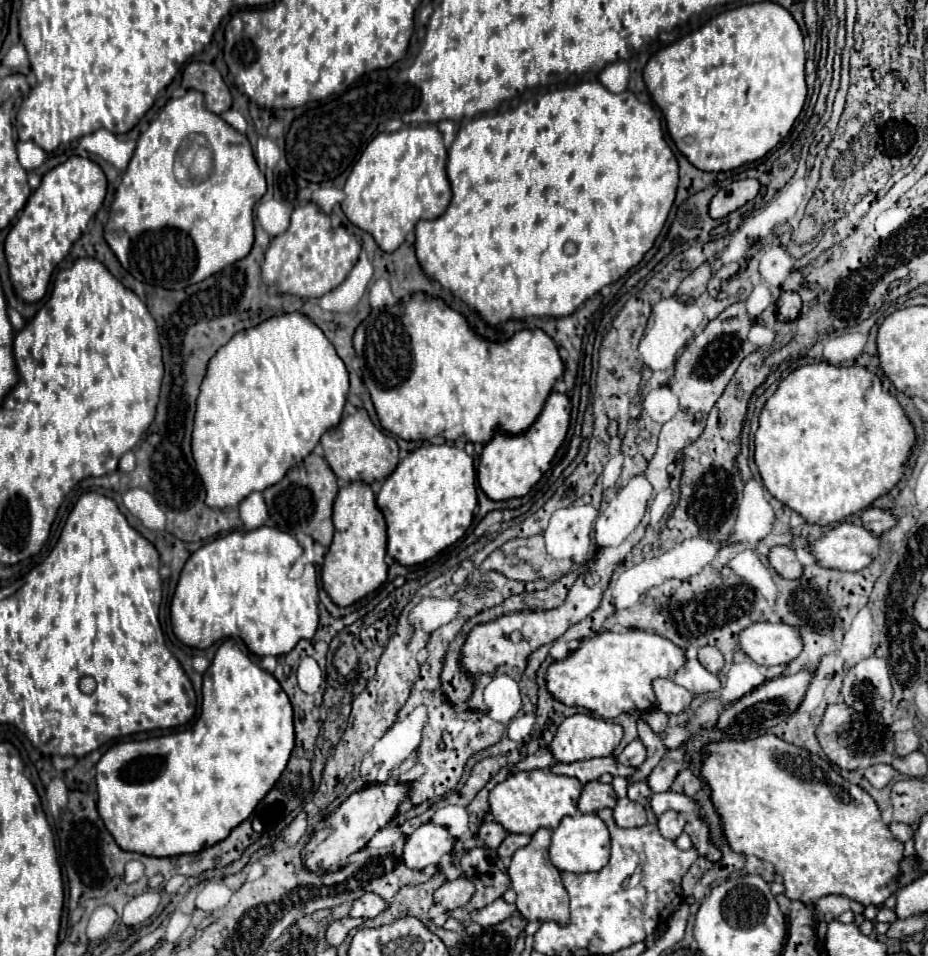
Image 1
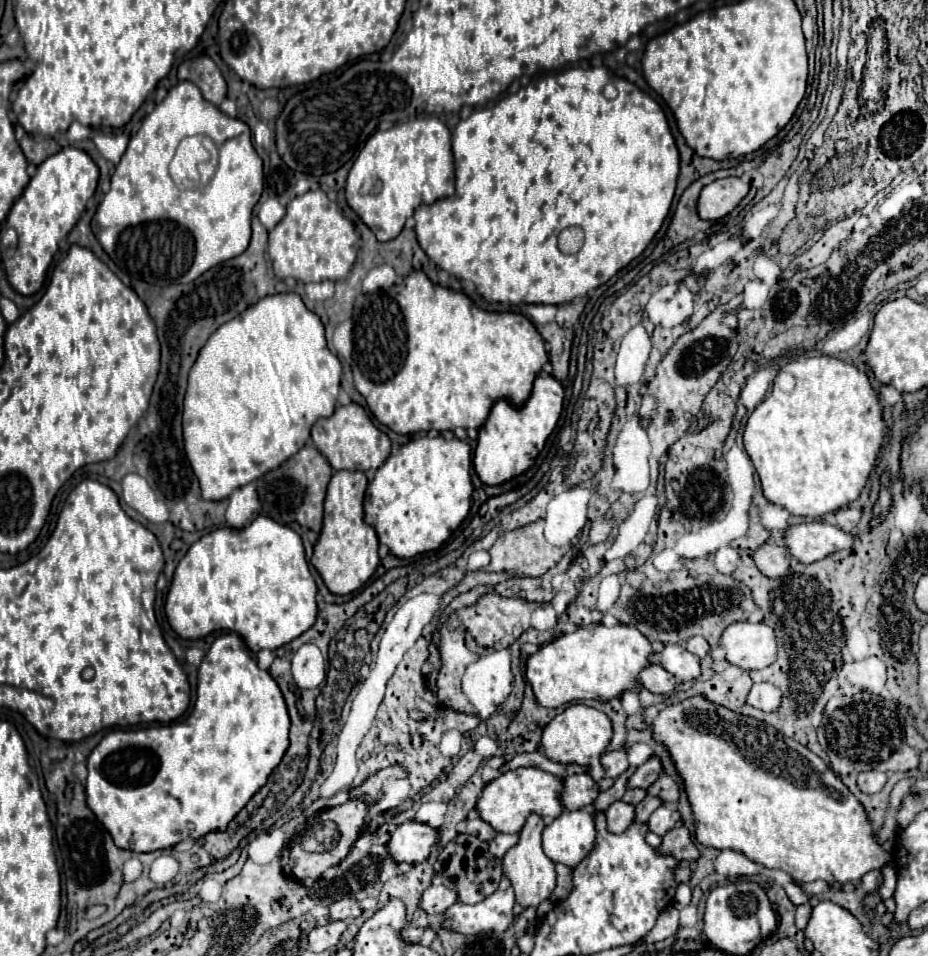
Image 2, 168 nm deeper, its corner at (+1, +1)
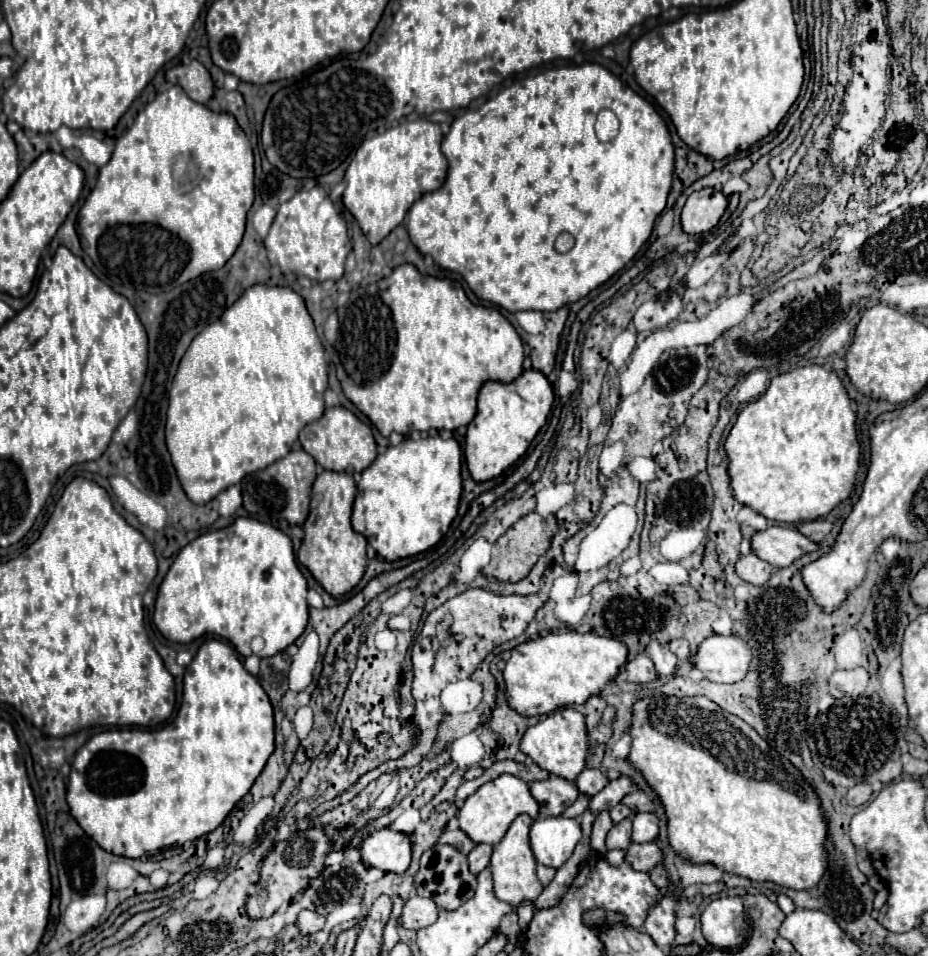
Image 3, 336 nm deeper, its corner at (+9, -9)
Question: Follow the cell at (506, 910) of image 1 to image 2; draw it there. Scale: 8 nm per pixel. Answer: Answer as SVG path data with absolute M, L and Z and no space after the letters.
M502 876L502 884L486 900L474 906L464 906L460 902L452 904L446 910L444 926L466 936L478 932L504 932L514 920L512 906L514 906L514 890L510 886L510 880Z

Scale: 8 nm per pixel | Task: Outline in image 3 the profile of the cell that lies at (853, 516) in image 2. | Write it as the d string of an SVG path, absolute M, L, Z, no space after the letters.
M812 520L812 522L802 522L798 526L798 532L810 538L812 542L820 542L830 530L832 530L832 522L828 520Z

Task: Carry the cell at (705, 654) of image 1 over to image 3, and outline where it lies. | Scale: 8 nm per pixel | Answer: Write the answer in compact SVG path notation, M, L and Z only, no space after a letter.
M678 638L678 640L670 640L670 650L680 658L680 660L686 660L690 658L690 648L688 648L688 642L684 638Z

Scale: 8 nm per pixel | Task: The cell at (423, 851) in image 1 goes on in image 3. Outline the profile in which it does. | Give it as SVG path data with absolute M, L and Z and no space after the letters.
M390 828L374 830L360 844L360 858L366 866L384 872L406 872L412 858L412 842L408 834Z

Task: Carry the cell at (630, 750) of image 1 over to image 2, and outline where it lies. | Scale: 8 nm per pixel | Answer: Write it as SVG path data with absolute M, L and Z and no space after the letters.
M620 748L620 750L614 750L614 752L606 752L600 762L606 770L606 776L618 778L628 768L628 750Z

